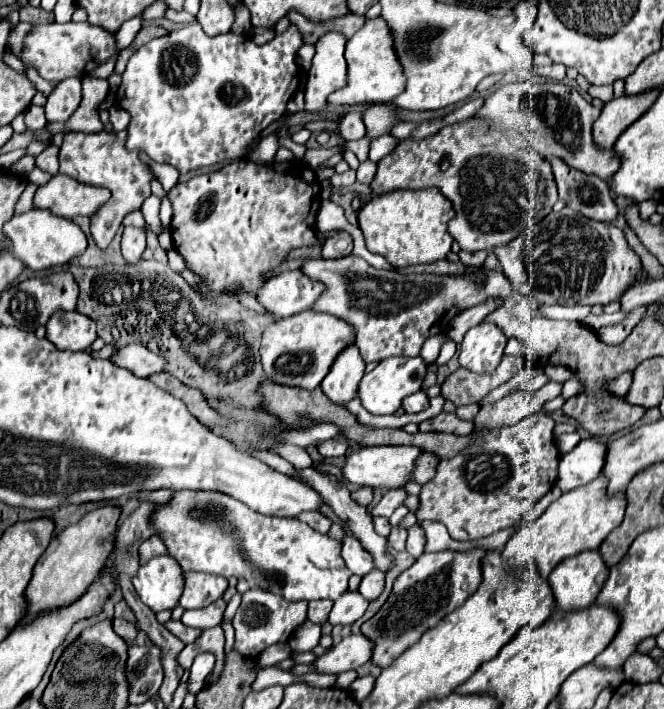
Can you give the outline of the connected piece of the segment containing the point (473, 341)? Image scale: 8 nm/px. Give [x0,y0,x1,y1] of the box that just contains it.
[460,322,506,374]

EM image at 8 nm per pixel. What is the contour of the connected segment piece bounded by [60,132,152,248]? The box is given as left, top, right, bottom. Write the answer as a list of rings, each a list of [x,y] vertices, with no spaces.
[[[70,132],[64,136],[60,146],[60,174],[66,174],[78,182],[92,184],[92,186],[106,186],[112,192],[112,198],[92,216],[92,236],[100,248],[106,248],[114,234],[118,232],[122,218],[138,210],[142,200],[150,196],[150,170],[138,158],[138,152],[128,152],[116,136],[108,132],[100,134],[82,134]]]

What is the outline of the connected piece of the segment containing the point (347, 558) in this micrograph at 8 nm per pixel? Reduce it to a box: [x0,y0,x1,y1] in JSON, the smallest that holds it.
[342,536,376,576]

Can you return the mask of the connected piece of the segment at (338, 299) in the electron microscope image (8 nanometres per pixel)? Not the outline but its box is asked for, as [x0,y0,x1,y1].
[302,254,512,362]

